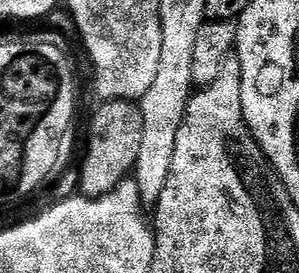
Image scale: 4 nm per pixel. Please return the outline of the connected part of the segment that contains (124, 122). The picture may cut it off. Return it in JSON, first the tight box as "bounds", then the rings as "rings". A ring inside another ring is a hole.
{"bounds":[78,100,142,200],"rings":[[[110,100],[99,105],[101,108],[97,110],[92,116],[92,137],[88,140],[88,153],[84,156],[84,165],[80,168],[80,188],[78,188],[79,195],[89,196],[91,200],[97,200],[114,191],[122,183],[122,181],[129,179],[130,173],[135,169],[138,162],[138,150],[142,150],[142,110],[139,103],[131,100]]]}

